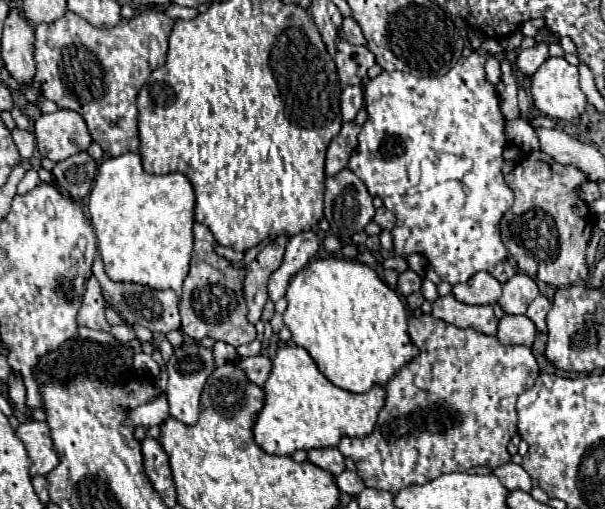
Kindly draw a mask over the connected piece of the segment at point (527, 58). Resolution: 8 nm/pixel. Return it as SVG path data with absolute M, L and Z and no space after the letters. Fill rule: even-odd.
M537 42L533 48L527 48L527 50L521 50L519 56L517 56L517 68L531 76L535 74L535 70L549 58L549 44L545 42Z

